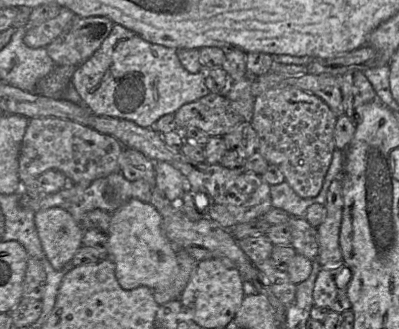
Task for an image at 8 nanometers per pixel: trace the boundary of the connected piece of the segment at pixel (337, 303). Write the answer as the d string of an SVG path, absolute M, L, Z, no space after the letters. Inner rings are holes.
M344 263L322 267L319 271L314 289L313 301L318 307L328 308L331 311L342 313L351 309L351 303L347 297L346 289L348 284L338 286L338 280L342 279L345 267Z

